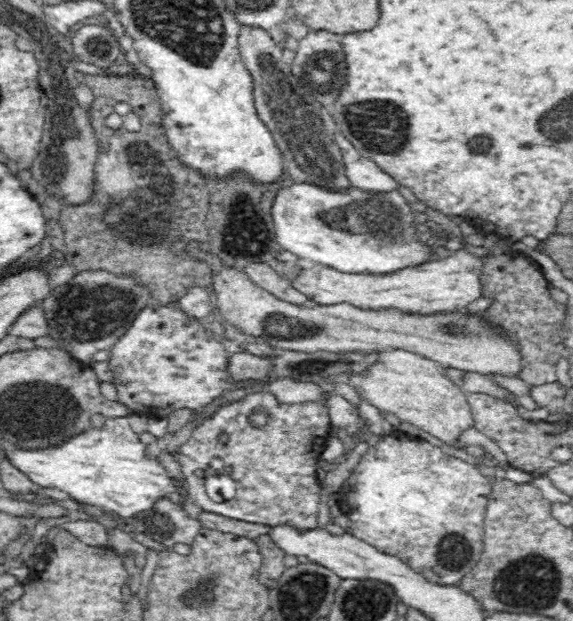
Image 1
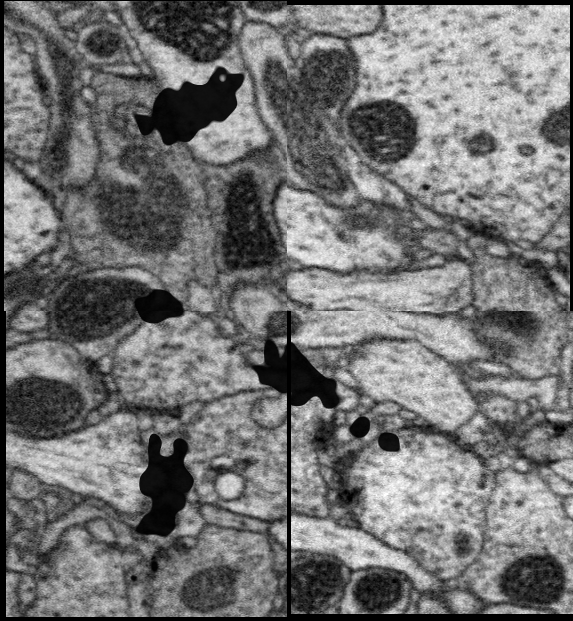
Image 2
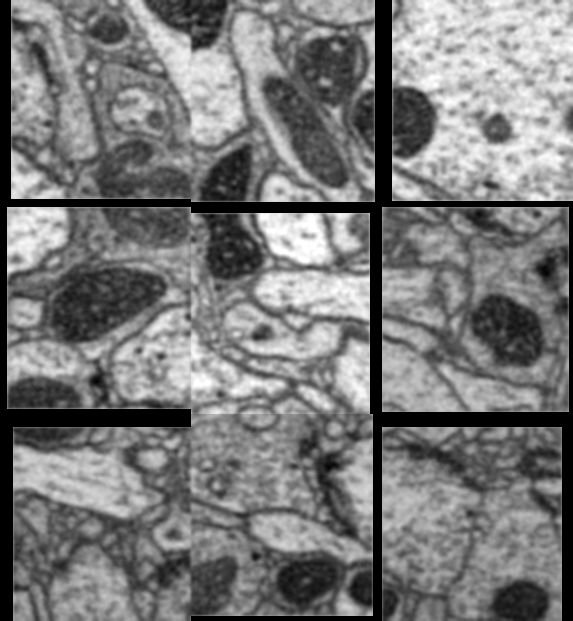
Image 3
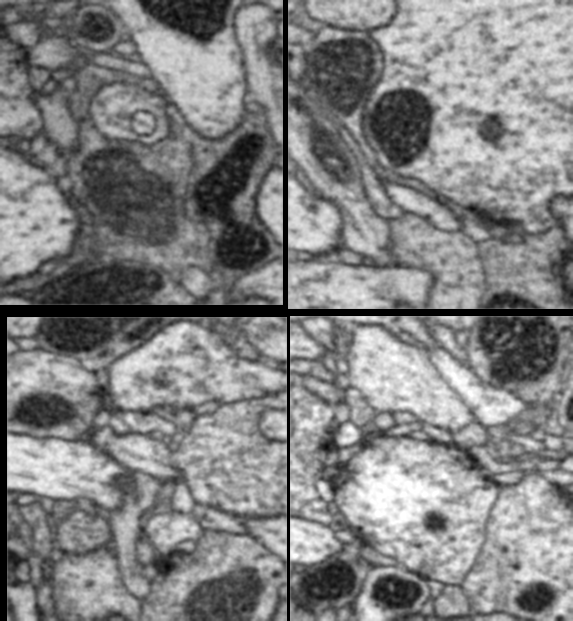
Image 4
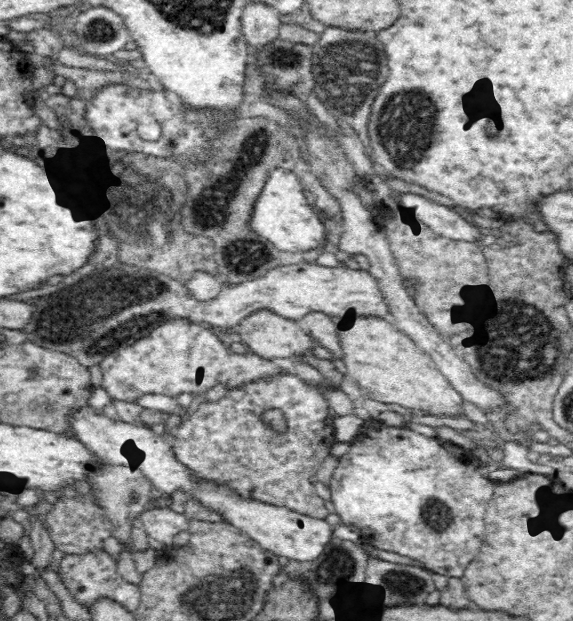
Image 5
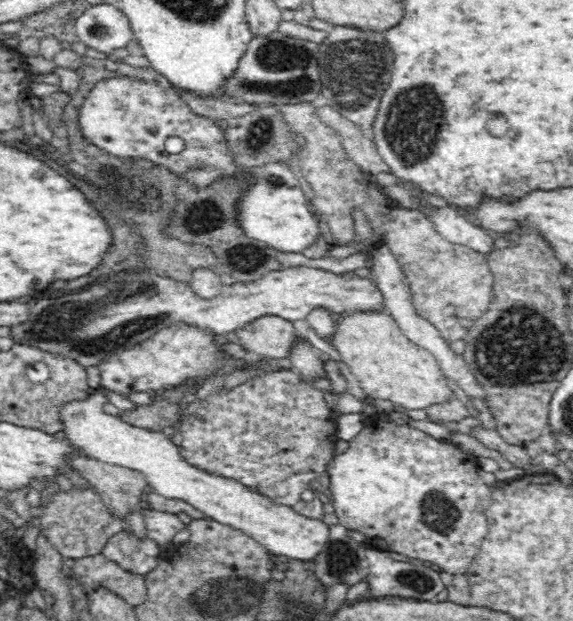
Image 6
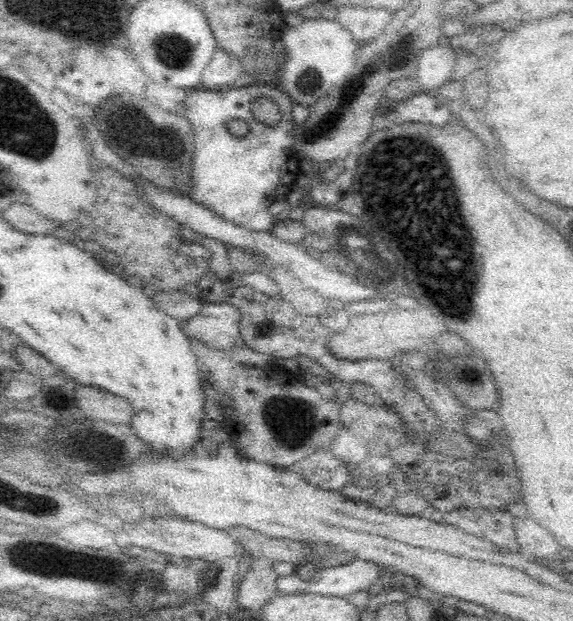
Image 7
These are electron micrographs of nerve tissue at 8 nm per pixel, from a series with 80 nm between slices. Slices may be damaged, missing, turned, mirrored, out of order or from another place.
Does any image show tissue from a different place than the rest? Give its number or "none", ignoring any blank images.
7

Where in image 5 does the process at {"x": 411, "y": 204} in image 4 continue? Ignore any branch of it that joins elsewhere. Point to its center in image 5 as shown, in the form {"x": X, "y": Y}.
{"x": 441, "y": 219}

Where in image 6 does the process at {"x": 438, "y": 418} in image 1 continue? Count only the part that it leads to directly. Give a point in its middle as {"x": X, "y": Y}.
{"x": 389, "y": 367}

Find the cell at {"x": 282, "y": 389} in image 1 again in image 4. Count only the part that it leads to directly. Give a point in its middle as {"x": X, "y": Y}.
{"x": 182, "y": 366}

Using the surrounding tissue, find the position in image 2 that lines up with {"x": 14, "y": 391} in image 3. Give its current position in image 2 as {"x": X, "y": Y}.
{"x": 13, "y": 392}

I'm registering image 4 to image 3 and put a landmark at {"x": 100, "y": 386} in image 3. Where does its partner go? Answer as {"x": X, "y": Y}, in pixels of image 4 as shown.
{"x": 101, "y": 397}

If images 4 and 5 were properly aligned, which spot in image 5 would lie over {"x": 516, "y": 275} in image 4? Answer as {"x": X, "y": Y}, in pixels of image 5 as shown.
{"x": 515, "y": 277}

